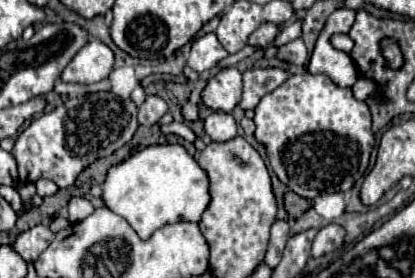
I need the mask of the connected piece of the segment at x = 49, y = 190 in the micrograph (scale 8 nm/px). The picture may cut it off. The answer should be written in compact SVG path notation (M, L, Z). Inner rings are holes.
M38 180L36 190L38 190L40 198L46 198L46 196L54 196L58 192L58 186L54 182L50 182L50 180Z

